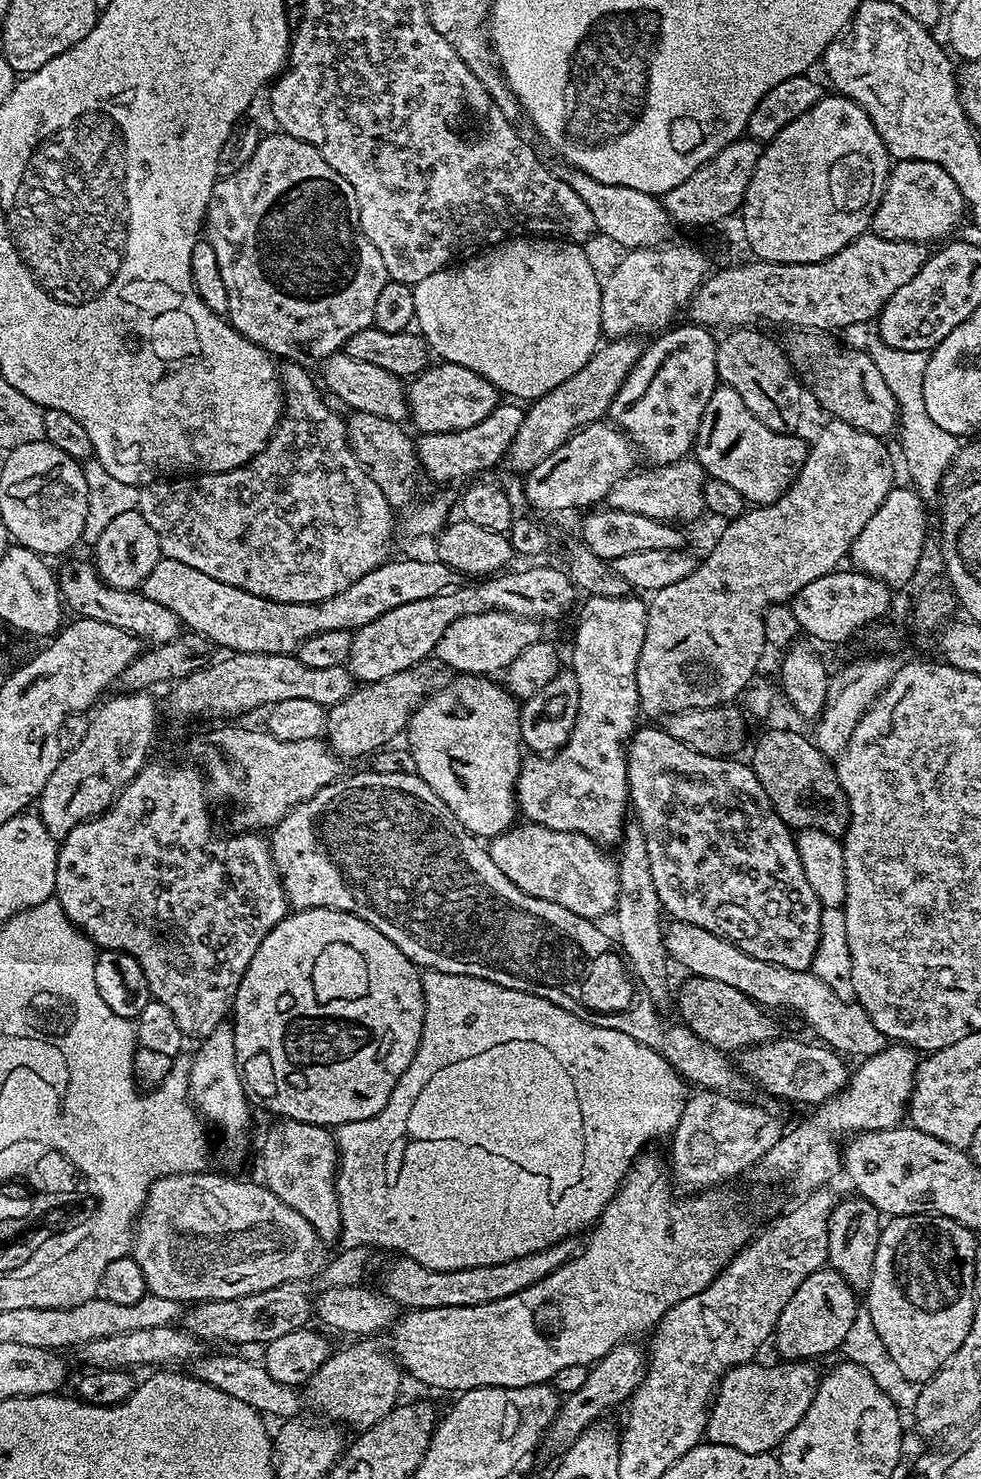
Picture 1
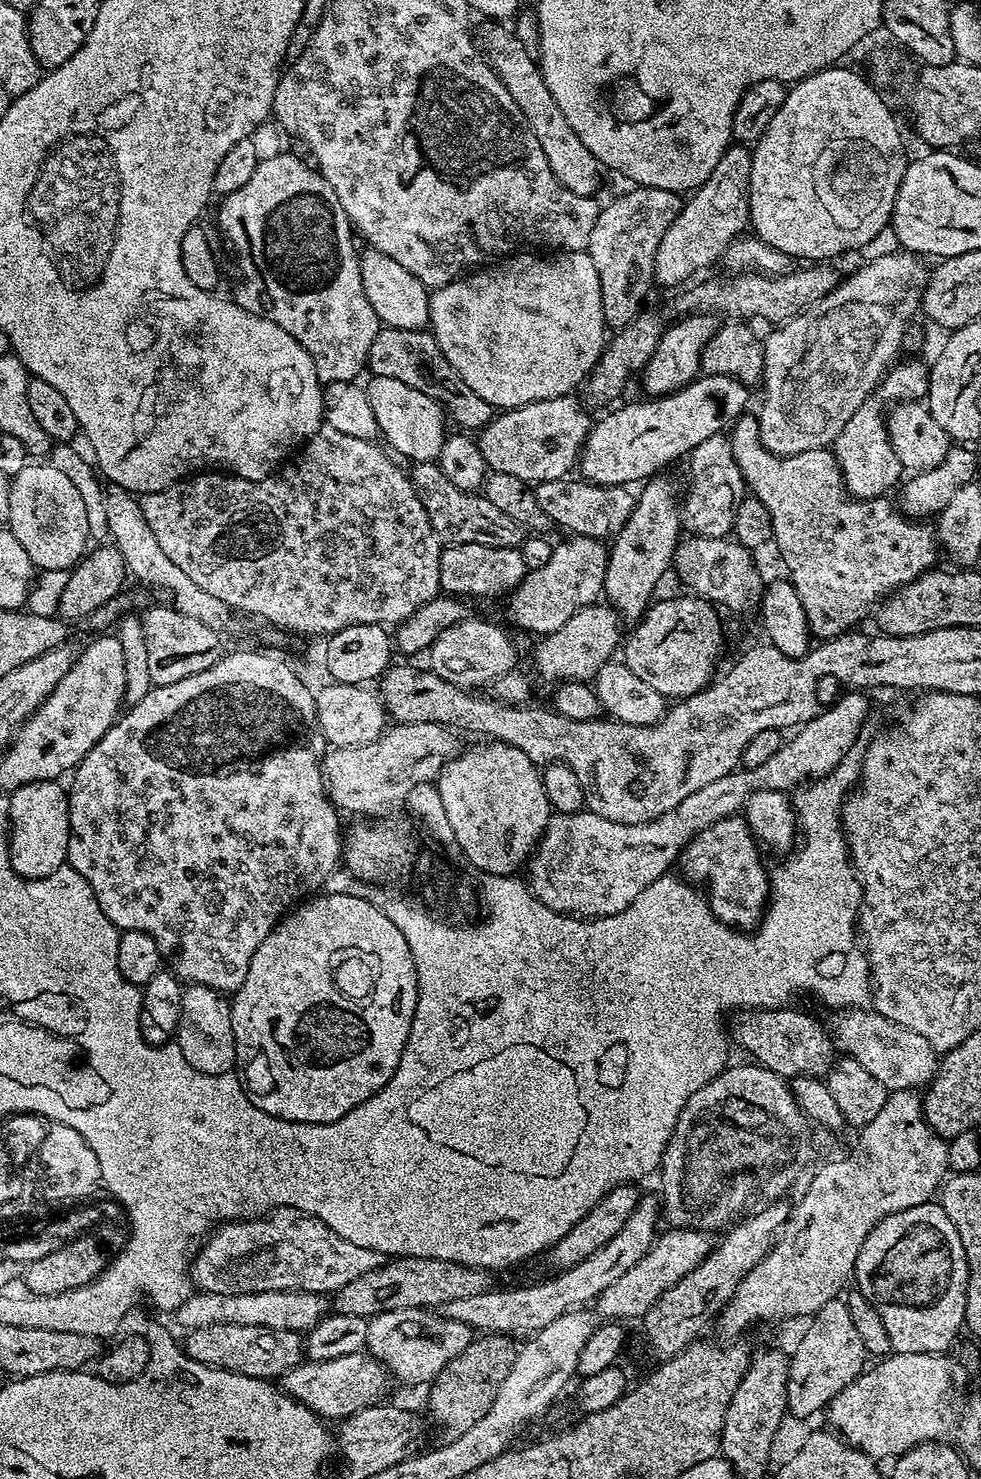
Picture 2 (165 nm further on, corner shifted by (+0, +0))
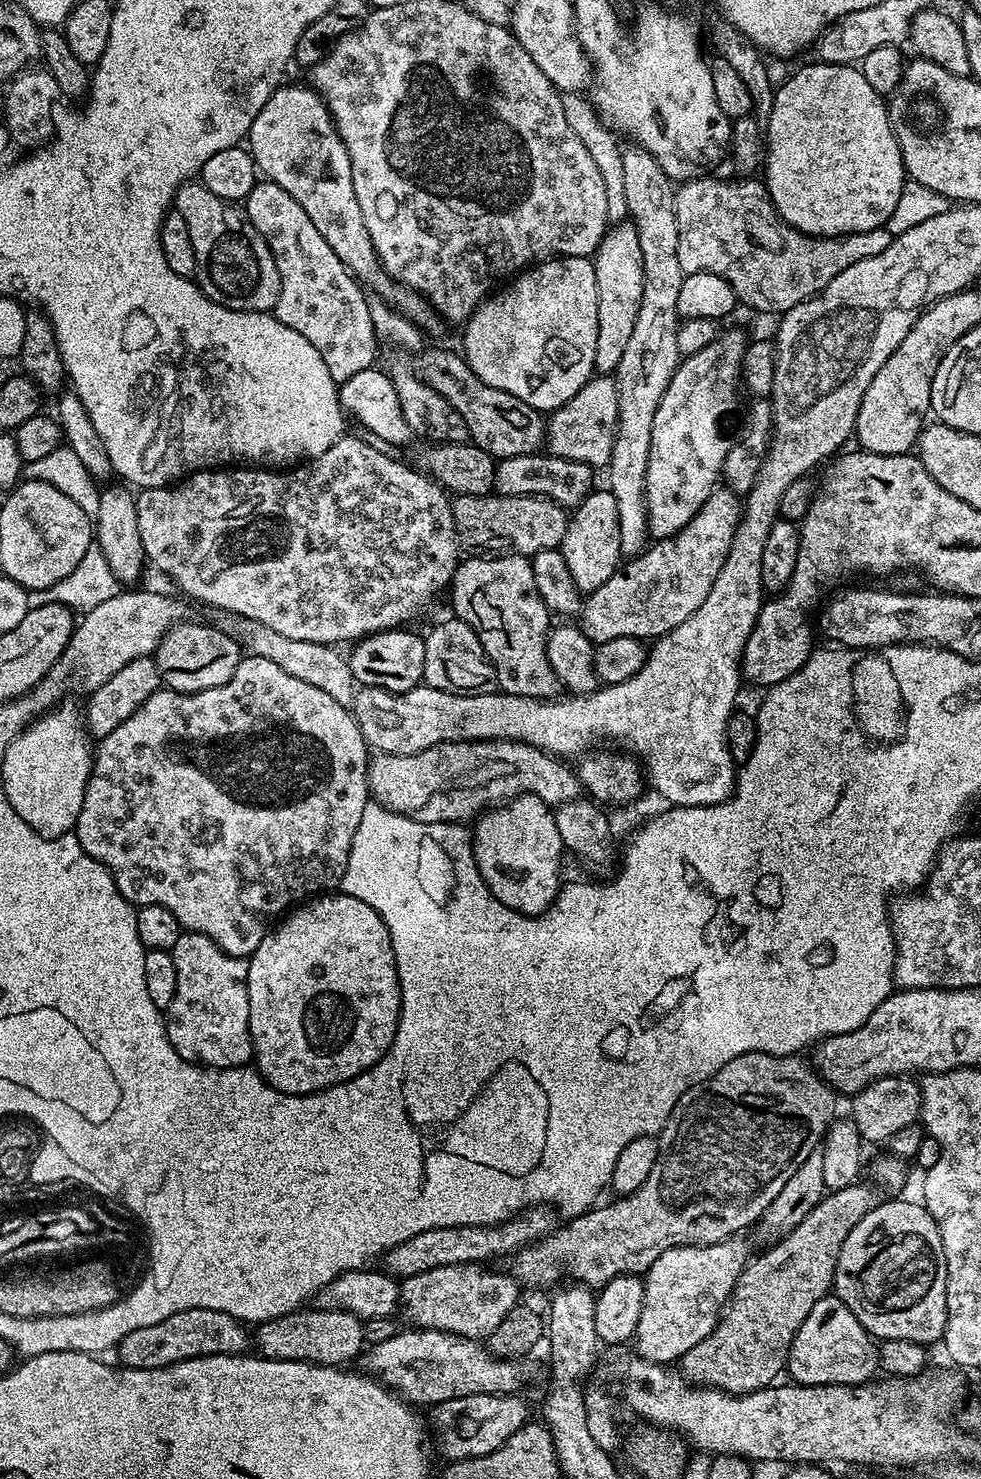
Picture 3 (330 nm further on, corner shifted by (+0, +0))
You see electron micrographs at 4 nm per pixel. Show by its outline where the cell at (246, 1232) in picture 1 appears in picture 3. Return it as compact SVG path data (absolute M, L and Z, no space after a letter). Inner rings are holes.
M533 1206L502 1220L499 1224L482 1226L442 1226L434 1230L422 1230L422 1234L414 1234L414 1238L406 1238L397 1248L388 1249L383 1257L383 1267L397 1278L422 1274L422 1270L434 1270L438 1266L454 1264L480 1264L488 1262L494 1256L509 1257L522 1248L541 1240L557 1227L558 1216L551 1207Z

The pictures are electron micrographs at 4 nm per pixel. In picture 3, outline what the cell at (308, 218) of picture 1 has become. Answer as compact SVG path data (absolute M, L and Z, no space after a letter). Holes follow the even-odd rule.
M257 182L248 195L246 215L254 230L258 230L258 234L262 234L262 238L270 246L274 254L274 262L278 266L280 297L274 309L276 319L290 326L290 330L298 330L298 334L302 334L302 338L306 338L306 342L310 342L310 346L314 346L314 350L322 354L322 362L326 362L326 370L330 370L330 378L334 378L337 382L373 367L377 363L378 326L373 322L368 309L369 297L364 297L365 289L341 262L338 254L330 250L326 238L318 234L314 222L310 222L310 218L306 215L306 210L302 210L302 206L298 206L298 202L294 202L294 198L290 198L290 194L282 190L282 186L271 182Z

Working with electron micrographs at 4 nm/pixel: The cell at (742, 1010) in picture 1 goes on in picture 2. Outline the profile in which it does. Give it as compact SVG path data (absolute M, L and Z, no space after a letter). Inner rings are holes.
M793 1006L782 1008L753 1008L751 1010L740 1010L730 1020L730 1036L749 1052L751 1059L763 1068L769 1068L785 1078L792 1076L820 1076L823 1077L834 1063L834 1041L827 1027L823 1028L808 1012L799 1012Z

